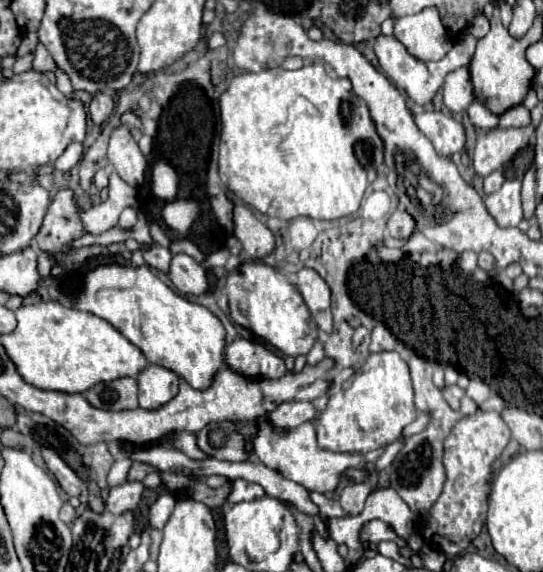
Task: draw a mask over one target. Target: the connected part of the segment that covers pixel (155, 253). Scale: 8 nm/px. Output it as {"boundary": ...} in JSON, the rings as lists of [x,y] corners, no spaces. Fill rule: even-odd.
{"boundary":[[[152,242],[150,246],[142,248],[142,254],[144,254],[144,260],[146,260],[148,266],[152,266],[156,270],[162,270],[162,272],[168,272],[168,264],[170,264],[170,258],[172,258],[168,248]]]}

